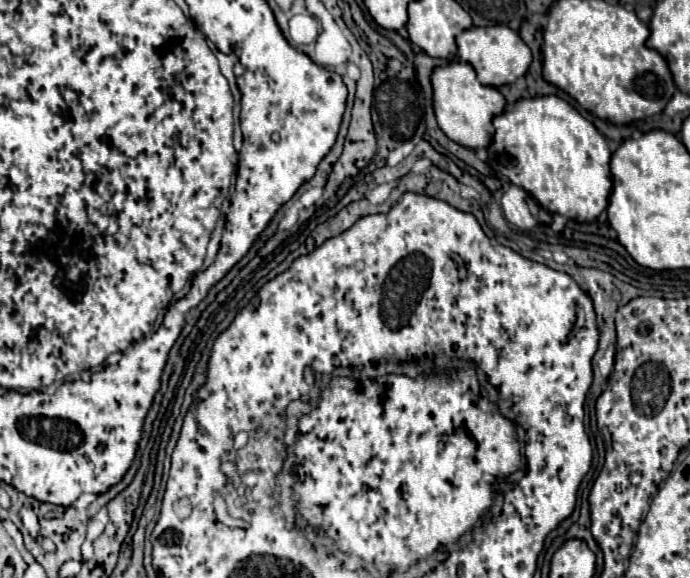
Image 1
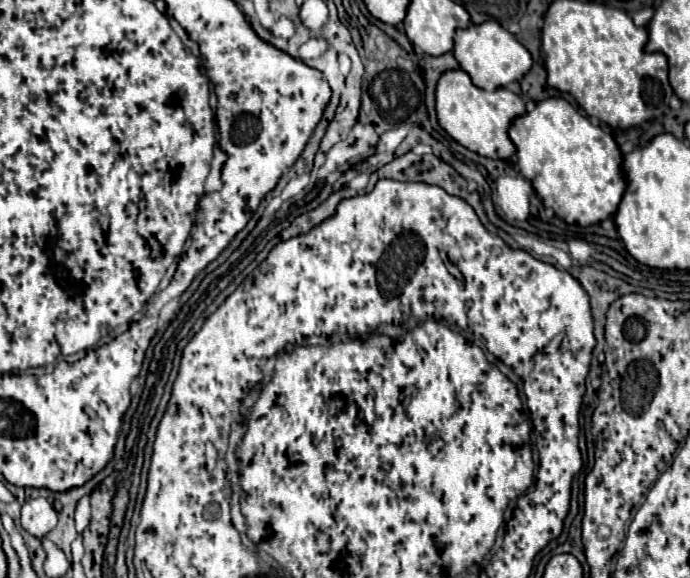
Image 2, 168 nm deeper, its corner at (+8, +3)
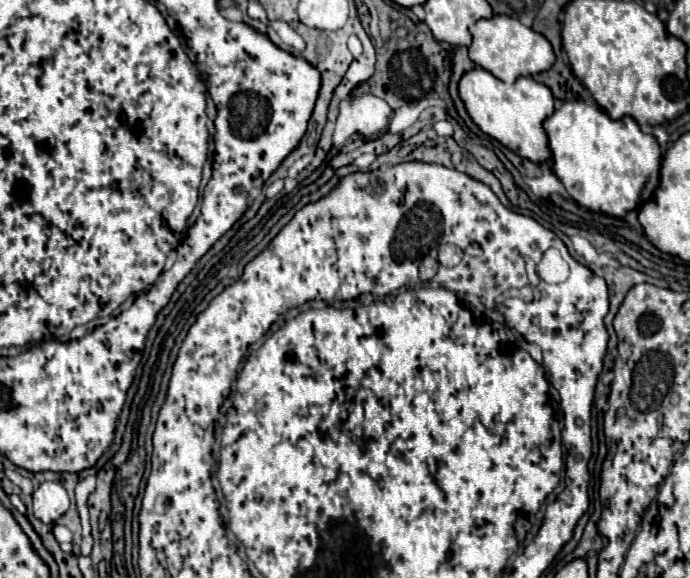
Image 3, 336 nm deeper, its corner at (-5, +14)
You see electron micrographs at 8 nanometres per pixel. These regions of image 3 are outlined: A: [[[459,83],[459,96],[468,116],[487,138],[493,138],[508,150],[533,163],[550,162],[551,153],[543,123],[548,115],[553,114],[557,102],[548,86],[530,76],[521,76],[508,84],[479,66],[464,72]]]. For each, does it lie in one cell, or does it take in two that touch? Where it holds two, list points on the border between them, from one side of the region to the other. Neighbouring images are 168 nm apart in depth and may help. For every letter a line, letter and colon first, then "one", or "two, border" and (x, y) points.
A: one

